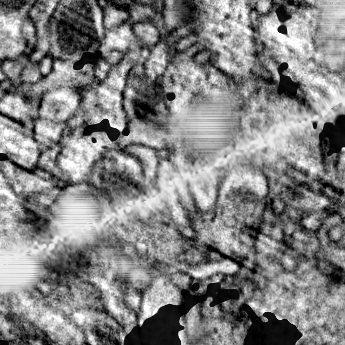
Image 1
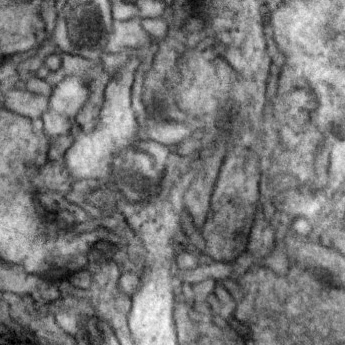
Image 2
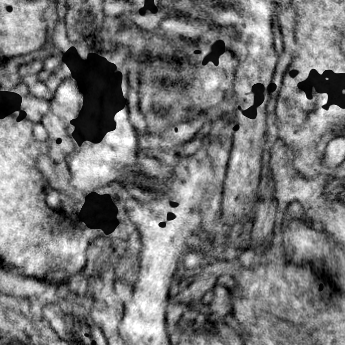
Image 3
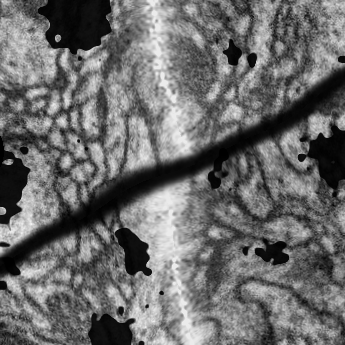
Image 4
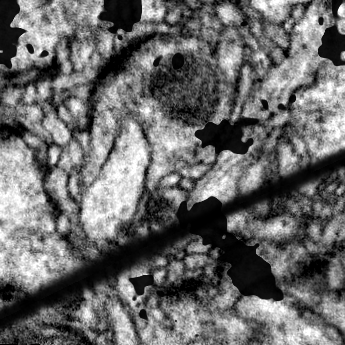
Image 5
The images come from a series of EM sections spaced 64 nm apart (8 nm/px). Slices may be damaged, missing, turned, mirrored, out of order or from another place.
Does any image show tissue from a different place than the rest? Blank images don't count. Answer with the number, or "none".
none

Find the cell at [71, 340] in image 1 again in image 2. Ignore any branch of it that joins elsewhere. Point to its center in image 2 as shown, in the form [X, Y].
[41, 321]

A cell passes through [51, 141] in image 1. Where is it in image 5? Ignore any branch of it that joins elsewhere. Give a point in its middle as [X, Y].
[53, 123]

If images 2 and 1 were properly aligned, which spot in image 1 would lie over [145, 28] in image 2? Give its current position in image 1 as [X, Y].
[136, 33]

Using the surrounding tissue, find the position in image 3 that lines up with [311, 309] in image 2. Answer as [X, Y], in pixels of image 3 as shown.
[313, 319]

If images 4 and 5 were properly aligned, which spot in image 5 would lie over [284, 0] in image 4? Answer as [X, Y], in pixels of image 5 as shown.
[287, 14]

